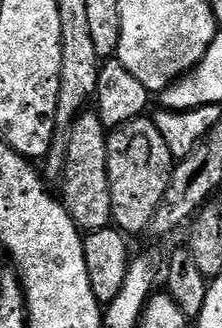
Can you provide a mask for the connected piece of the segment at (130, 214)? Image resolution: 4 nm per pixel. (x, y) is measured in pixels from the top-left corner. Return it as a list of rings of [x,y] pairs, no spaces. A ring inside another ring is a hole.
[[[146,116],[126,121],[107,135],[107,170],[109,171],[109,191],[111,192],[111,220],[114,228],[124,234],[147,233],[151,220],[165,199],[171,172],[177,164],[171,156],[161,131],[157,131],[154,120]]]

